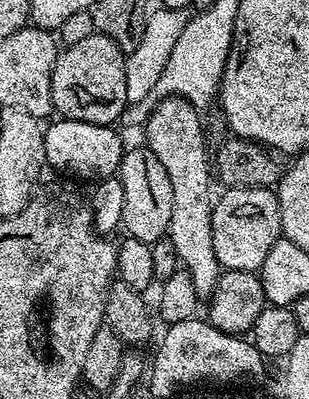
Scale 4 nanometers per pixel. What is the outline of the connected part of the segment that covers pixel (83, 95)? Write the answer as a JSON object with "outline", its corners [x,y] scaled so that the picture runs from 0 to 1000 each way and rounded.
{"outline":[[[304,85],[269,105],[201,118],[165,185],[172,278],[188,293],[256,306],[375,313],[375,301],[421,268],[411,246],[408,133],[359,95]]]}

